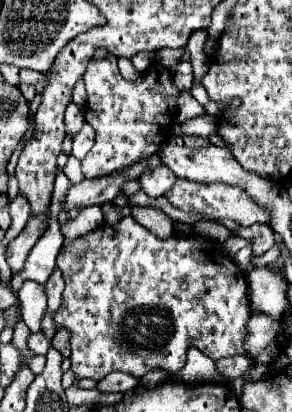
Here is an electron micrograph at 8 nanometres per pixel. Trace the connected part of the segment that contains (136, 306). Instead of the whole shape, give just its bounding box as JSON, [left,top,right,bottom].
[53,216,251,382]

